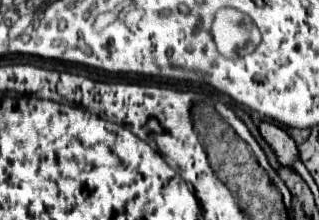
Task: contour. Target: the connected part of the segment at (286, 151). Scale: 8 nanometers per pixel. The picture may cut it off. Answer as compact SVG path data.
M263 121L263 123L259 125L259 131L261 131L263 139L275 149L279 163L291 167L291 163L297 159L295 141L293 141L281 127L277 127L275 123L269 123L269 121Z

